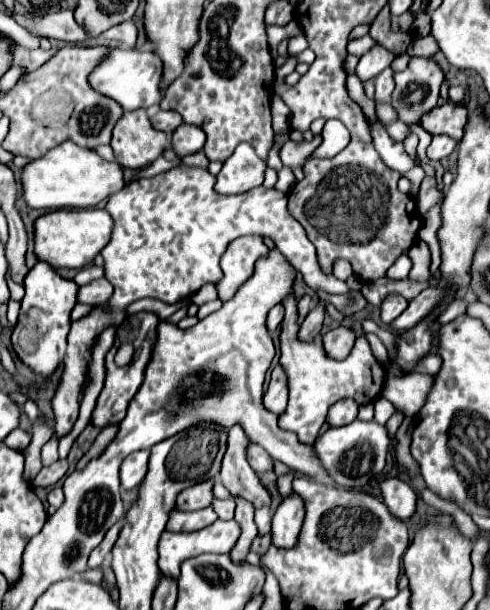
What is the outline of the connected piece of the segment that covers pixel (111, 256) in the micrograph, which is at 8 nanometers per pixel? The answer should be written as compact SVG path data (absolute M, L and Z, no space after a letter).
M180 165L152 179L132 181L108 199L104 209L110 213L114 227L108 245L102 249L102 257L106 279L114 285L114 295L108 301L112 311L98 307L88 317L72 323L62 381L52 401L56 423L54 431L58 437L68 435L78 417L78 397L88 371L84 353L90 349L100 331L110 323L122 323L126 317L126 305L138 299L152 297L164 303L176 303L196 293L202 285L216 283L216 279L220 279L220 257L230 241L250 233L264 233L264 237L270 237L286 259L302 273L308 287L314 291L322 289L326 293L350 291L344 281L336 279L334 275L326 275L320 269L306 229L290 215L286 207L286 193L256 187L242 195L216 195L214 183L216 177L210 175L208 169Z

